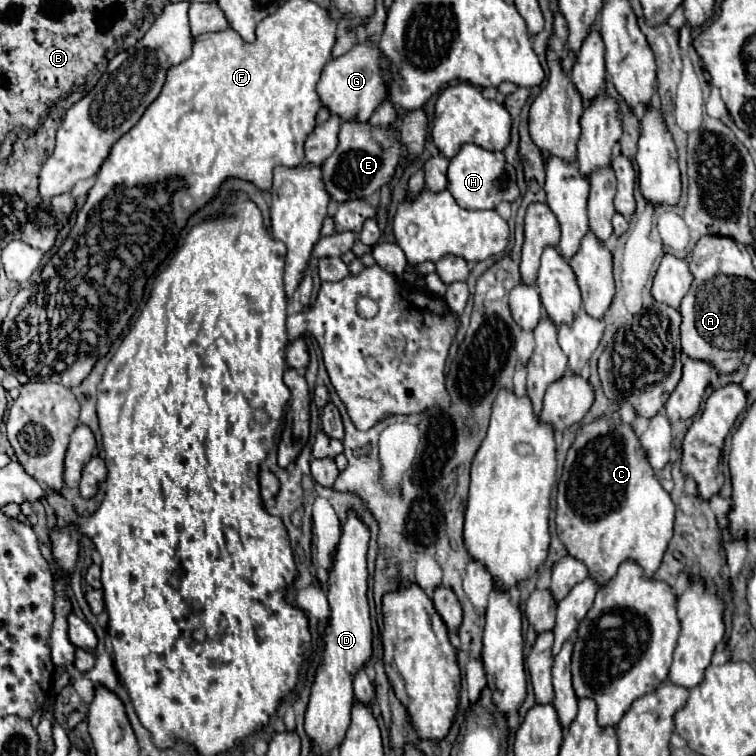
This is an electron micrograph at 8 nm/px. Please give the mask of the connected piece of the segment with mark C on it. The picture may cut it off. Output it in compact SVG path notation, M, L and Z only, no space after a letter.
M609 412L593 420L591 424L583 424L575 440L567 452L565 464L563 464L563 474L559 480L559 492L557 492L557 534L561 542L567 546L567 552L581 562L585 562L589 576L583 582L575 584L569 594L557 604L557 622L555 622L555 646L553 654L557 654L563 646L565 640L569 640L579 622L587 615L587 610L591 608L599 584L607 584L609 578L615 576L619 564L623 560L635 560L643 566L647 576L653 576L655 570L661 564L661 558L667 550L667 544L673 536L673 520L675 520L675 504L669 496L669 492L663 490L663 486L657 480L655 470L651 468L645 450L641 448L639 438L635 436L631 424L625 424L619 416L619 412Z

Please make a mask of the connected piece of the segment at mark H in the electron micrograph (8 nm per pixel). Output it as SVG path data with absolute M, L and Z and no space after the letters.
M463 144L459 152L451 158L447 180L449 180L447 186L449 192L453 194L457 204L465 210L489 210L495 208L501 200L513 202L519 196L519 188L515 182L515 168L505 160L497 158L493 152L483 150L481 146L475 144Z

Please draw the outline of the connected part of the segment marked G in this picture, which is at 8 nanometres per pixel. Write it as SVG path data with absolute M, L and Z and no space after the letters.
M369 40L363 44L357 42L351 52L327 62L317 84L317 94L331 116L339 116L345 122L367 122L387 94L387 90L383 90L383 66L379 66L377 46Z

